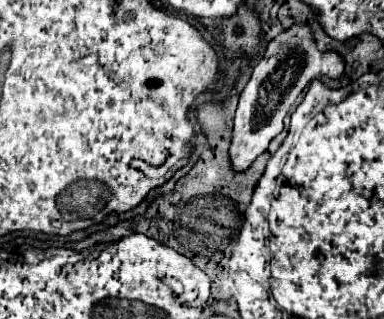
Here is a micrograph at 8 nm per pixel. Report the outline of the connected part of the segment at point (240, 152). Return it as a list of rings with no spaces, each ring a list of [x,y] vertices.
[[[293,23],[267,43],[267,49],[253,69],[253,75],[243,89],[233,119],[231,163],[235,171],[245,171],[257,155],[261,155],[271,139],[281,133],[283,119],[289,113],[301,91],[317,77],[341,77],[345,71],[345,59],[337,51],[319,51],[309,23]]]

